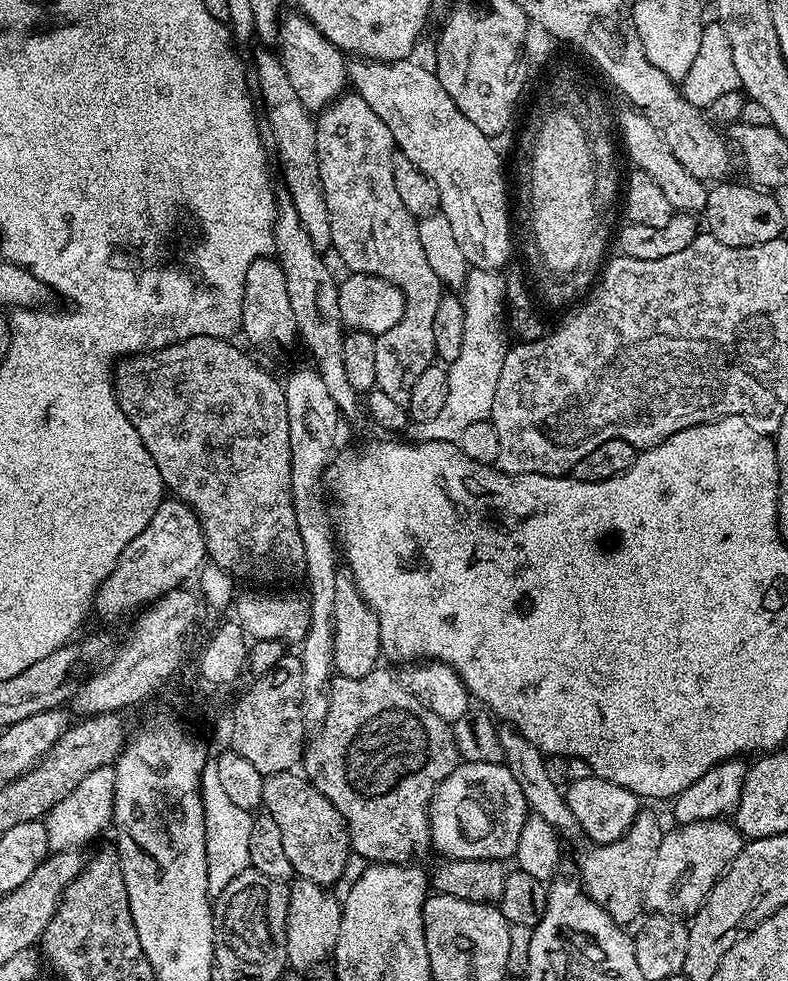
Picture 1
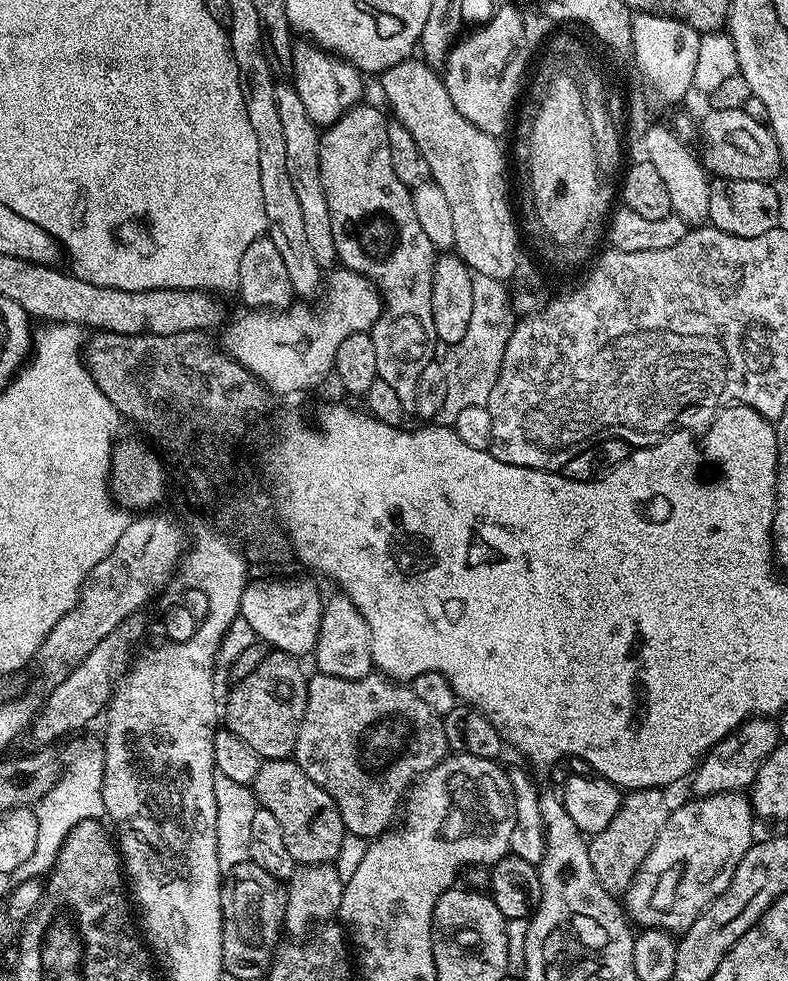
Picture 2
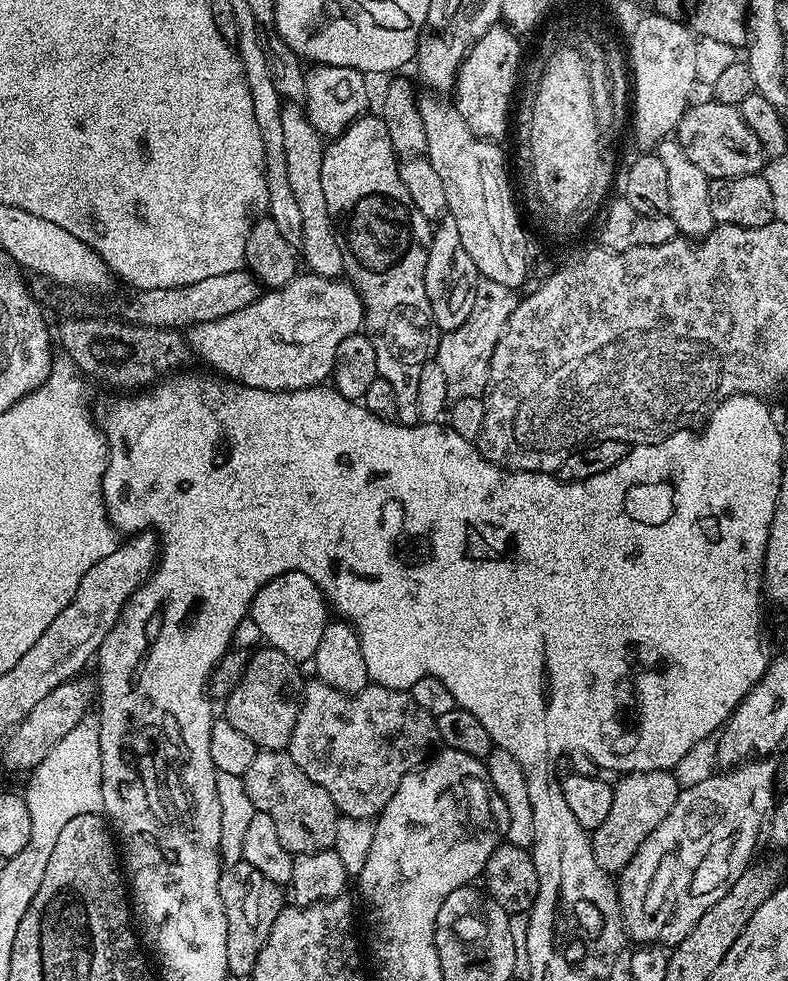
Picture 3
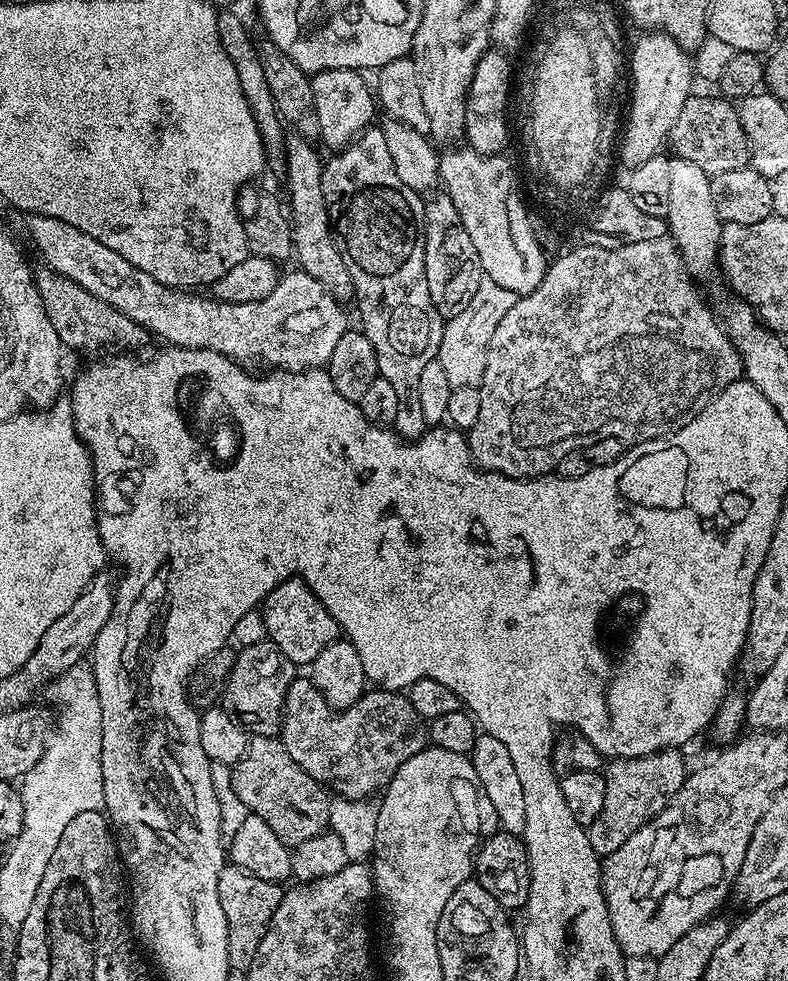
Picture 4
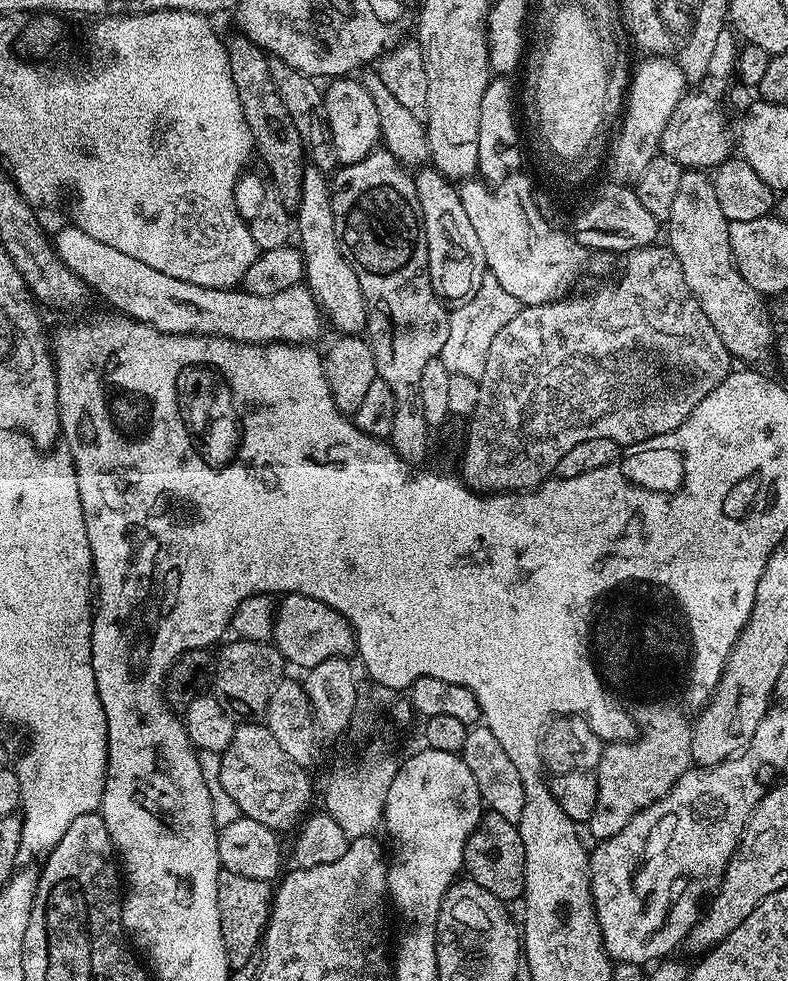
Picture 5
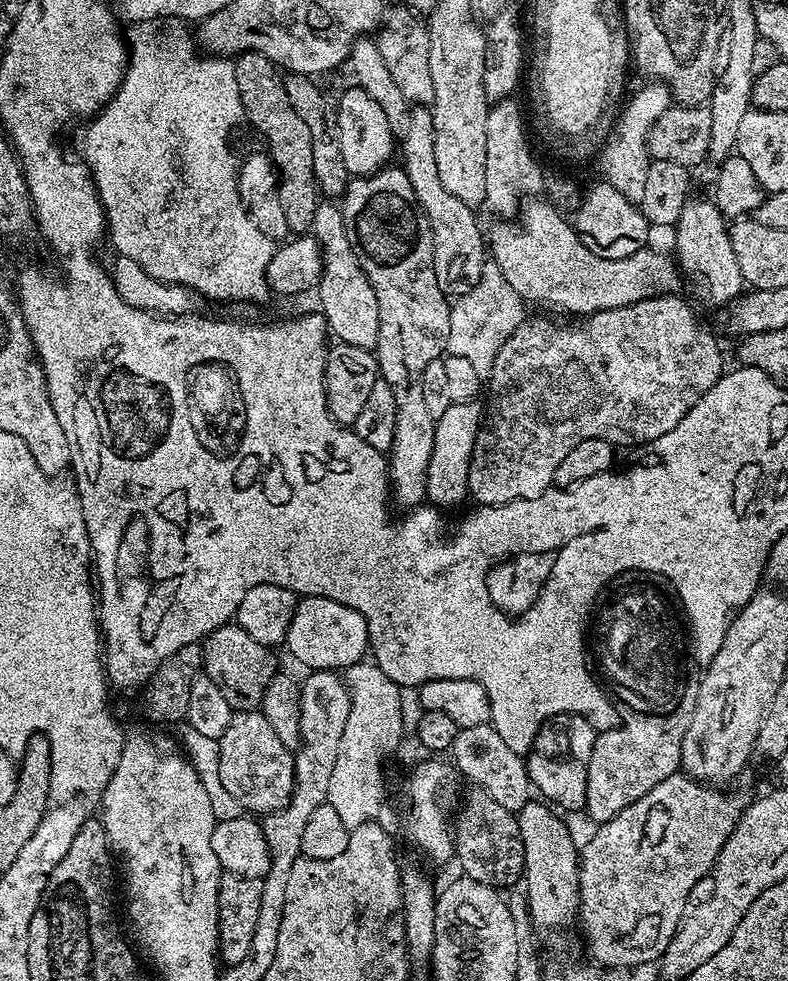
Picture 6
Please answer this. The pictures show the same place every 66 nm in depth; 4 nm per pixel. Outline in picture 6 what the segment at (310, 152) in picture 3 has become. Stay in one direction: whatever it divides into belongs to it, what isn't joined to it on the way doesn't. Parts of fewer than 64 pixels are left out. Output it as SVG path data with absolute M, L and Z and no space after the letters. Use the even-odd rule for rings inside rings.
M320 202L310 232L324 249L324 269L318 285L318 308L323 315L327 331L339 343L375 349L378 342L378 298L374 298L374 286L370 286L370 278L366 278L350 246L350 238L346 238L346 226L339 203Z

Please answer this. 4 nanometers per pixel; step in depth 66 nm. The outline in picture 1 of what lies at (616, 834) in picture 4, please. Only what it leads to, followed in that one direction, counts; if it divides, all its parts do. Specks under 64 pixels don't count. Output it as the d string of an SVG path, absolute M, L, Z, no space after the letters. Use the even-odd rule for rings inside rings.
M647 810L637 812L630 830L622 834L613 844L597 844L583 853L585 863L585 886L593 898L602 903L606 910L614 916L614 920L629 925L641 913L643 887L646 886L646 874L650 870L654 858L658 854L658 846L662 842L665 829L651 816Z

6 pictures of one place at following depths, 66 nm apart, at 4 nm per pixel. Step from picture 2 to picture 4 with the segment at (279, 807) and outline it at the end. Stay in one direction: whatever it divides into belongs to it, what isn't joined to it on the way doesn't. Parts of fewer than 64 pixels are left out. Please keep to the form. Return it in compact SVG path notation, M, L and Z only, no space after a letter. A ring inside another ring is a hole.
M252 736L246 754L231 769L231 774L234 794L238 794L238 798L246 802L249 813L262 818L284 844L301 844L329 827L330 796L325 785L310 778L310 774L290 758L290 750L286 750L284 741L276 736Z

